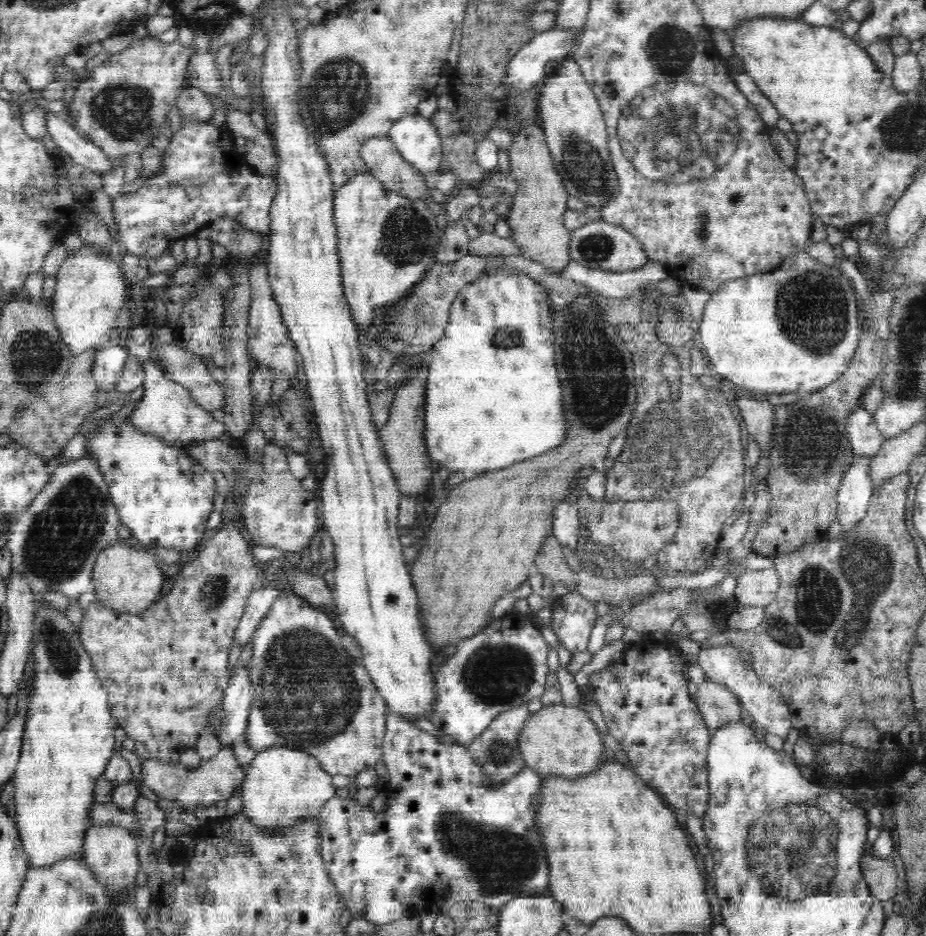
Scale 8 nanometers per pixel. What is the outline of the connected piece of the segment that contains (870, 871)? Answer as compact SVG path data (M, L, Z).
M864 856L861 867L864 878L871 887L871 893L876 898L886 900L896 896L898 873L891 858Z

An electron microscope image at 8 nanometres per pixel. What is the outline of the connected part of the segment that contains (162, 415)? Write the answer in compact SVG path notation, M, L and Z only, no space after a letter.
M148 358L143 362L145 392L137 409L130 416L140 430L154 430L164 436L170 444L189 446L196 443L216 442L224 435L224 423L214 420L212 411L200 406L190 398L188 389L178 382L167 378L167 372L157 358Z

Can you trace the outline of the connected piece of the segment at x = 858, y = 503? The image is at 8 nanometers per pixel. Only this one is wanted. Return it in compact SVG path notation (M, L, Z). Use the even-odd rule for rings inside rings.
M853 452L852 462L840 478L837 492L837 514L841 530L853 526L866 514L875 484L871 473L871 462L874 455L865 453L856 455Z

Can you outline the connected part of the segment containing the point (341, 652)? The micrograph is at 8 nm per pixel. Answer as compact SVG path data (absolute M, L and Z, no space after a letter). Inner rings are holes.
M278 589L251 638L253 652L245 670L248 671L252 693L244 736L246 744L258 753L274 748L300 751L312 756L331 778L342 775L354 779L359 772L373 768L381 760L389 712L364 665L355 662L343 647L342 637L332 621L334 617L333 610L312 604L303 595Z

